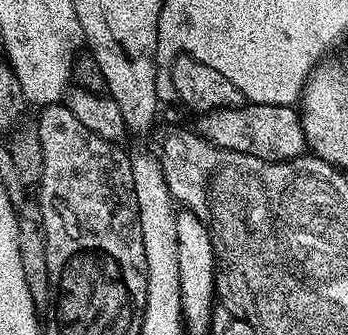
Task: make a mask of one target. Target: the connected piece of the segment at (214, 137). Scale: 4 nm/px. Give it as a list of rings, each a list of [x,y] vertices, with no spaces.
[[[245,103],[238,108],[216,108],[199,117],[198,131],[214,146],[245,152],[266,162],[282,162],[305,155],[301,113],[290,104]]]

